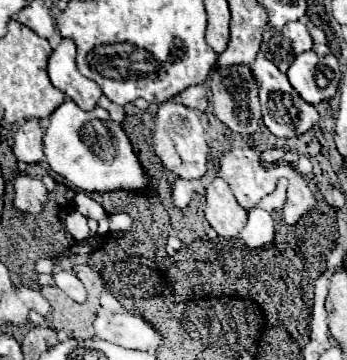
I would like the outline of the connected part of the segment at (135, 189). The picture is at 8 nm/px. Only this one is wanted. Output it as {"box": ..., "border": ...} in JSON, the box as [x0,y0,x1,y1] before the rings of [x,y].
{"box":[45,99,155,197],"border":[[[67,99],[51,115],[51,125],[45,129],[45,157],[49,167],[63,175],[67,183],[87,193],[107,191],[131,191],[135,195],[155,197],[155,185],[147,169],[141,165],[137,153],[123,127],[115,123],[101,107],[83,111],[75,101]]]}

